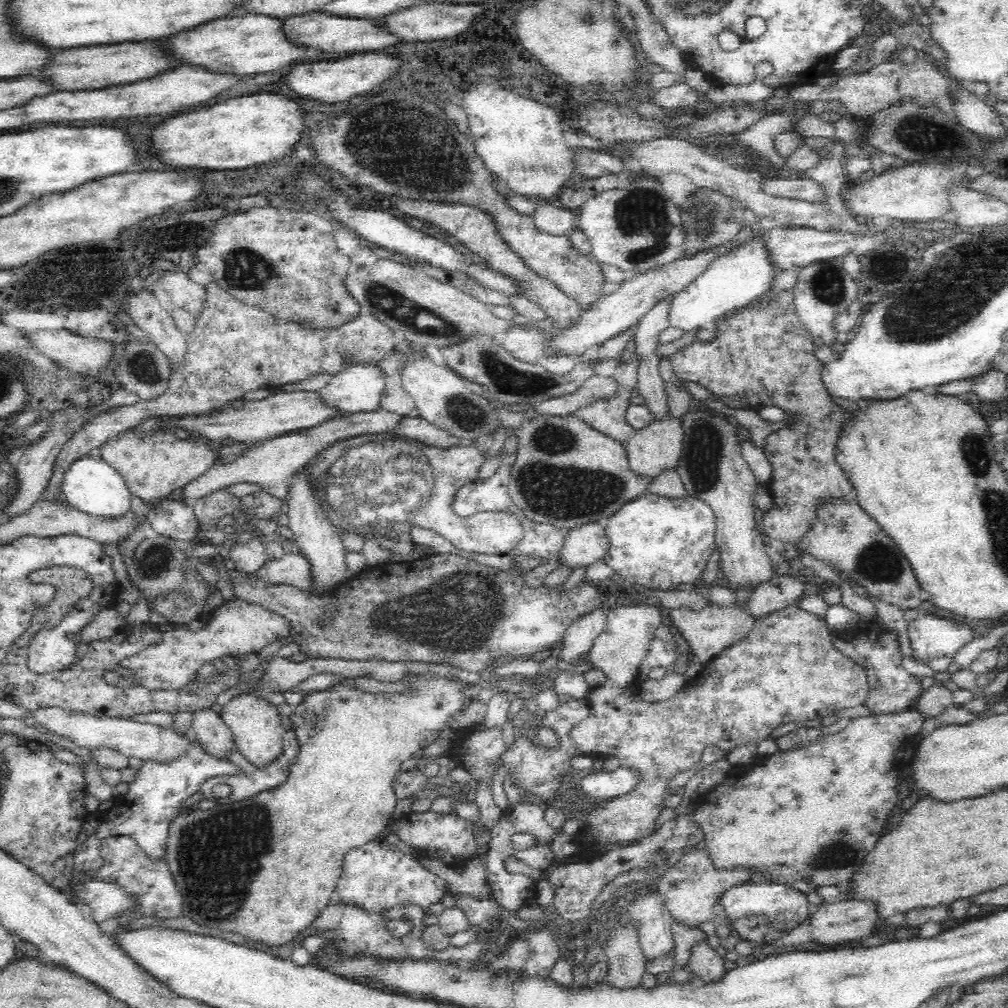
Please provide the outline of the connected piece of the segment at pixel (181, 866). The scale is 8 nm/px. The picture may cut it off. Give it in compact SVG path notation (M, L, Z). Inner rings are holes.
M406 676L404 683L415 689L414 693L404 695L392 695L384 693L367 693L356 691L348 684L336 684L323 691L311 692L300 703L291 714L291 720L296 723L296 735L300 741L300 754L290 765L289 775L284 784L271 791L259 792L252 798L231 803L220 803L208 810L189 808L179 812L168 824L168 834L166 834L166 850L164 857L176 886L180 888L180 896L184 900L182 912L190 920L194 920L198 926L204 926L208 930L222 930L222 932L232 932L240 934L250 942L258 942L264 946L282 946L296 938L298 932L308 928L316 916L326 908L330 902L332 894L337 890L337 882L343 872L343 862L346 854L352 849L360 848L368 844L371 840L384 836L385 827L391 818L391 814L396 806L397 797L392 790L391 781L399 772L400 764L410 758L414 750L423 745L430 744L440 731L447 726L446 719L454 712L458 711L462 704L462 691L454 680L450 682L440 678L414 678Z

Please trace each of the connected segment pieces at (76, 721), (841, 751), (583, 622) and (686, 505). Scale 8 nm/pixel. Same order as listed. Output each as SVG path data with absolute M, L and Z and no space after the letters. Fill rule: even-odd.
M46 706L35 710L35 720L48 730L48 733L56 734L60 738L71 740L80 748L94 752L101 748L116 750L132 758L153 758L154 760L166 760L176 754L180 754L186 748L186 742L182 735L166 728L161 728L149 723L140 723L131 719L112 718L107 714L92 716L79 708L64 708L63 706Z
M916 708L910 711L899 712L898 714L881 714L859 716L854 718L848 727L838 734L822 734L818 738L814 738L808 746L803 748L791 748L788 750L778 750L776 753L759 760L754 761L747 766L737 765L732 768L726 776L726 780L722 784L716 785L710 791L707 791L699 798L699 804L695 808L693 817L704 831L704 843L711 852L712 860L718 868L730 868L730 866L740 866L740 864L749 864L757 866L761 870L767 870L770 878L765 883L788 883L799 880L811 882L817 887L826 886L828 884L836 884L839 886L846 885L853 881L854 876L863 867L864 859L874 846L877 837L877 828L885 824L884 817L892 810L896 795L894 795L894 776L898 774L898 770L894 768L893 761L895 753L902 748L902 744L906 744L906 740L910 736L920 734L922 723L926 720L923 712Z
M602 604L582 613L565 630L562 654L558 656L564 661L570 662L572 659L580 657L589 652L594 638L604 631L608 622L608 611Z
M646 492L624 504L607 523L610 548L605 562L628 583L673 591L696 584L716 550L716 523L712 509L694 496L671 498Z

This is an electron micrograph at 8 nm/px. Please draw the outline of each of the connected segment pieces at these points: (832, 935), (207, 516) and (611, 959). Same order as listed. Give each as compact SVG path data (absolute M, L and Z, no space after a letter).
M871 898L819 905L811 920L813 944L858 940L873 932L876 920L880 920L879 910Z
M224 488L198 499L191 505L200 524L216 524L226 514L232 514L238 508L240 500L241 497L230 494Z
M636 929L616 931L607 942L604 954L608 965L605 986L618 991L640 987L645 972L644 955Z

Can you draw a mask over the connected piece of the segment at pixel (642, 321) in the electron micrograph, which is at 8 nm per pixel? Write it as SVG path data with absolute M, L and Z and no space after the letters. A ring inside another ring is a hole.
M669 293L664 297L661 297L658 301L654 302L654 306L644 313L636 322L636 332L631 339L634 340L634 353L636 354L635 372L637 372L637 383L636 391L639 395L642 395L646 400L646 405L651 409L653 416L665 416L666 412L666 394L664 391L664 384L662 379L659 377L658 364L660 362L660 357L658 357L658 346L660 346L659 336L663 330L666 330L671 324L669 321L669 312L674 301L674 298L678 296L678 293Z

